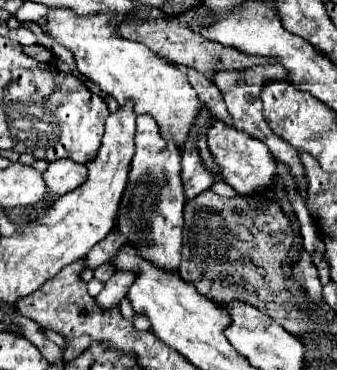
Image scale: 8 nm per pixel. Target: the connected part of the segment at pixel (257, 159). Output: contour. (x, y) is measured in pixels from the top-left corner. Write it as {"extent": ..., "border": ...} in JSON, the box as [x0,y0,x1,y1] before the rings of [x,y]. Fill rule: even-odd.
{"extent":[208,120,276,196],"border":[[[214,120],[208,128],[208,148],[214,158],[214,164],[218,166],[220,178],[230,184],[234,190],[246,196],[254,196],[254,192],[270,186],[276,178],[276,166],[270,150],[266,150],[266,144],[262,144],[258,138],[250,136],[248,132],[242,132],[234,126],[228,126],[222,120]]]}

